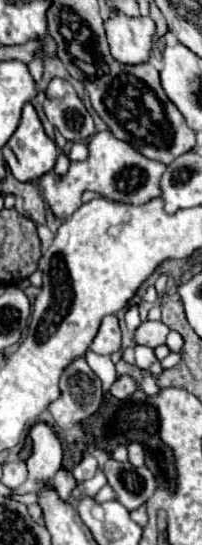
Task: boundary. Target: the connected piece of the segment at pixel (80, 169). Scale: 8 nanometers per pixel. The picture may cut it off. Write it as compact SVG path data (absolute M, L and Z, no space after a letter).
M101 131L95 133L89 139L89 159L87 161L71 161L69 173L65 179L57 179L57 175L45 173L39 181L39 191L43 191L45 201L53 207L53 213L57 217L67 217L67 213L73 213L75 209L81 207L81 193L83 191L93 191L99 195L105 195L115 201L127 201L127 203L145 203L153 197L161 195L161 175L167 167L161 165L159 161L149 161L147 157L141 157L129 143L119 141L113 137L113 133Z

